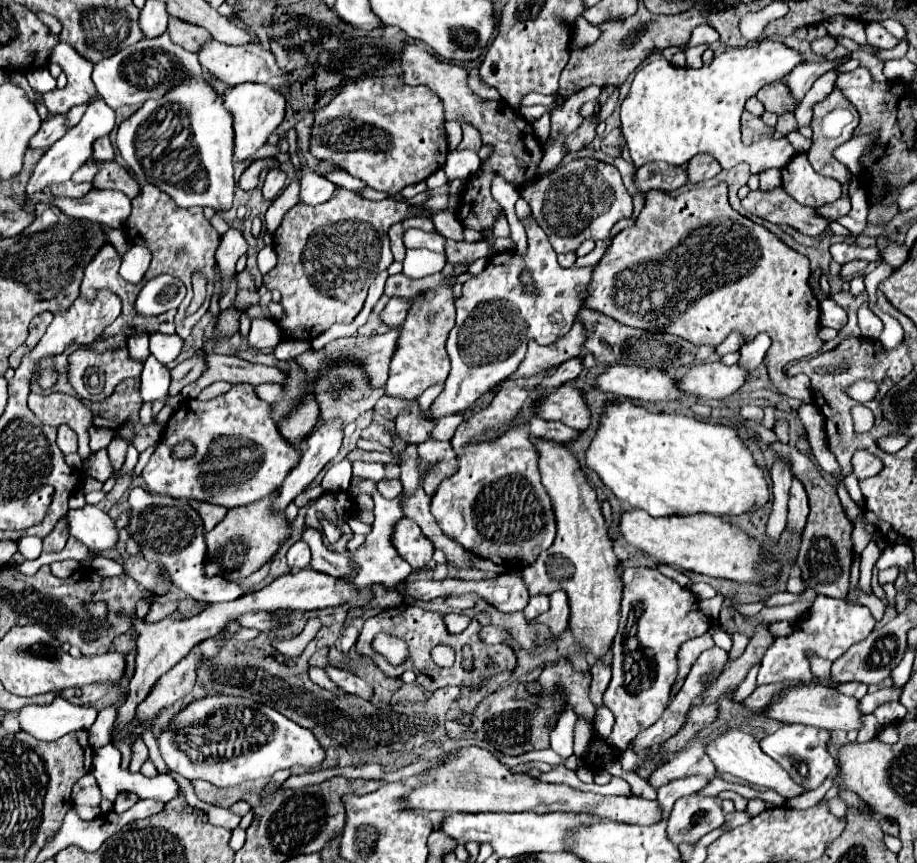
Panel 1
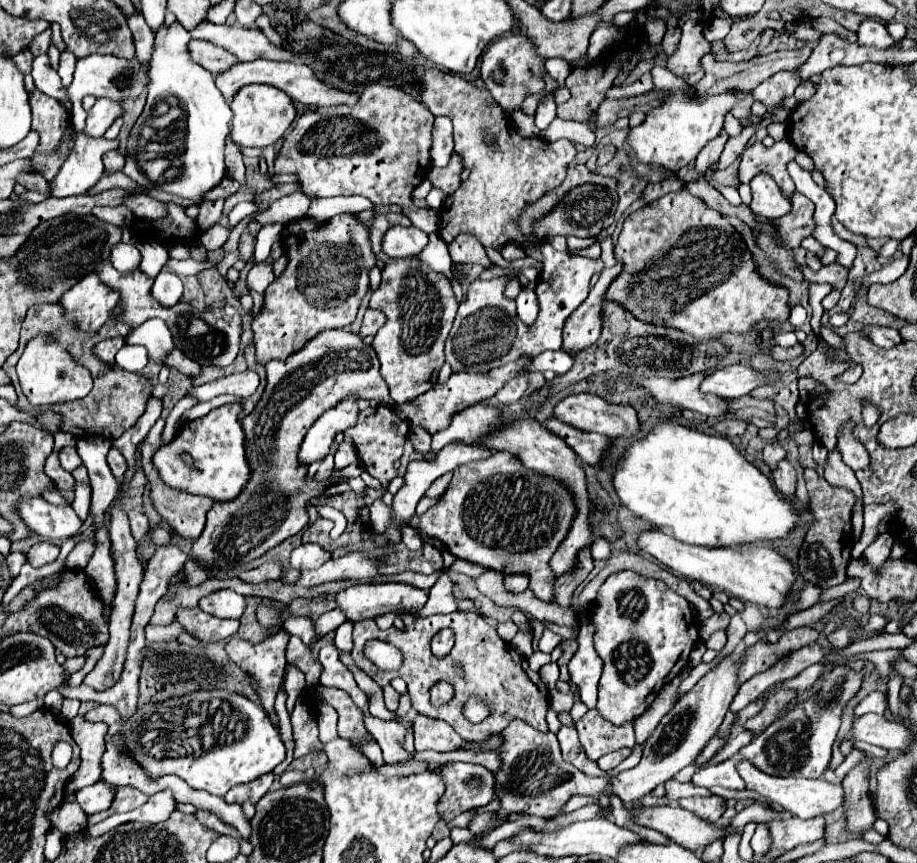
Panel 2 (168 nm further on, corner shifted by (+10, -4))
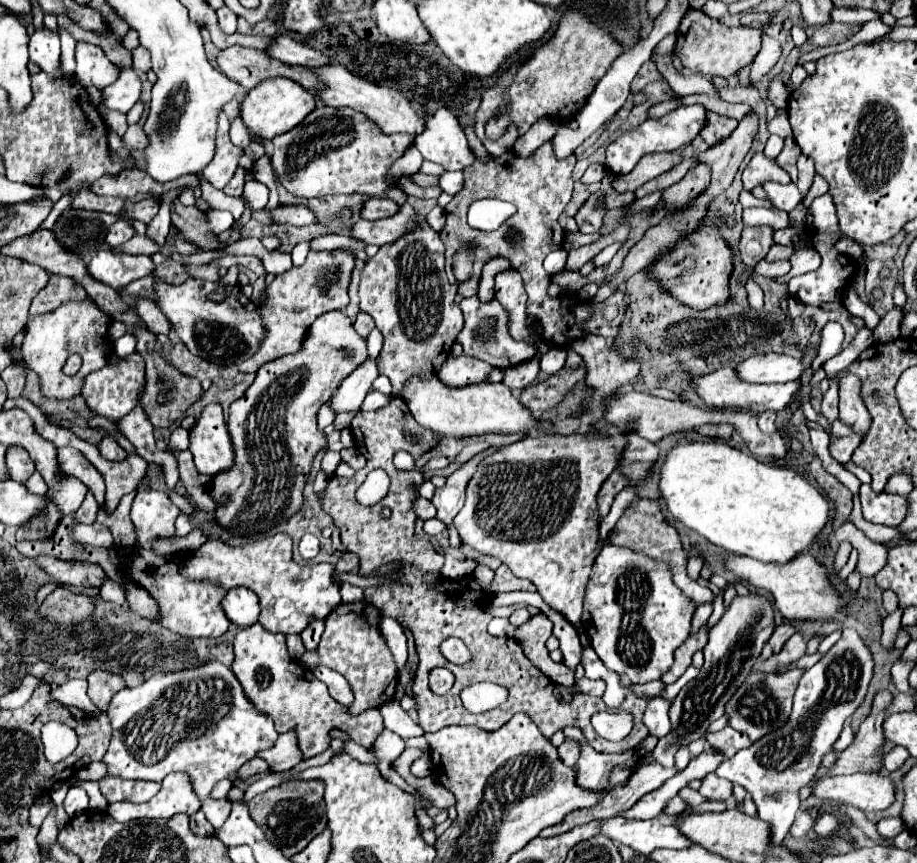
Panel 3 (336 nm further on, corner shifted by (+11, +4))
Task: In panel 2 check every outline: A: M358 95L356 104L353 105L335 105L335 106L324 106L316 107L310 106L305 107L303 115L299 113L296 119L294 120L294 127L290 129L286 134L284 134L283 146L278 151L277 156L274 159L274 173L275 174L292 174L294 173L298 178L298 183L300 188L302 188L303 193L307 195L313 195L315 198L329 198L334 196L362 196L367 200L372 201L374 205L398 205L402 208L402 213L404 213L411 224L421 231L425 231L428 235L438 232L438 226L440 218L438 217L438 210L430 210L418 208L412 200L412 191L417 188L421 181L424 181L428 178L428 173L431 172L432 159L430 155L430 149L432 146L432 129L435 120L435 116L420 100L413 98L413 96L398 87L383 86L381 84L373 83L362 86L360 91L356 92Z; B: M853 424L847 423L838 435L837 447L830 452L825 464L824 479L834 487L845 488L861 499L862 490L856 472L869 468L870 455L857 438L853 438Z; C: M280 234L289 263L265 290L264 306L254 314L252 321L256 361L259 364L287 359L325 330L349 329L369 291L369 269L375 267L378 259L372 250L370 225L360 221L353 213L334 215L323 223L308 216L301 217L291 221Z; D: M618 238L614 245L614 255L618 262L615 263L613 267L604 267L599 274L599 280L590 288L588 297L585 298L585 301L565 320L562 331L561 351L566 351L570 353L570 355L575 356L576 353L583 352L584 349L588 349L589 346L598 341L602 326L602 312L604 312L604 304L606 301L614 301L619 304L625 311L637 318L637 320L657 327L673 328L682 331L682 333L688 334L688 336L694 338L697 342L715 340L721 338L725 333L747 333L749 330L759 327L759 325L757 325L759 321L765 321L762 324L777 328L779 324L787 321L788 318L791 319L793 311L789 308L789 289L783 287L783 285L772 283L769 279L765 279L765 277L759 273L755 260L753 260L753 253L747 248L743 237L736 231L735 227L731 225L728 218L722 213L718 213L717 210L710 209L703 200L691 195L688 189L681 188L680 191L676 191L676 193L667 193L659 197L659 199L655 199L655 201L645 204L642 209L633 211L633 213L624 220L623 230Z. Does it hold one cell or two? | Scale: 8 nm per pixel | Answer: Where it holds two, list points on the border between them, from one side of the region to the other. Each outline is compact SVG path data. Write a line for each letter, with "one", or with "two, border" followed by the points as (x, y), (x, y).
A: one
B: two, border (836, 447), (840, 458), (855, 472)
C: one
D: two, border (618, 262), (621, 264), (621, 270), (608, 285), (604, 293), (606, 300)

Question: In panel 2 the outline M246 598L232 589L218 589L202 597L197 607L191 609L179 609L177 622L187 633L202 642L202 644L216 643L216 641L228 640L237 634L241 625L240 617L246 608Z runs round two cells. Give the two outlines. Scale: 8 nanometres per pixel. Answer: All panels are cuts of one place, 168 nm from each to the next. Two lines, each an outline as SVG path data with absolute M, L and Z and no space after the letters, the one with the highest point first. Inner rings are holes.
M218 589L202 597L200 609L219 619L239 619L246 608L246 598L232 589Z
M199 606L179 609L177 622L202 644L228 640L237 634L241 625L240 619L219 619L205 613Z

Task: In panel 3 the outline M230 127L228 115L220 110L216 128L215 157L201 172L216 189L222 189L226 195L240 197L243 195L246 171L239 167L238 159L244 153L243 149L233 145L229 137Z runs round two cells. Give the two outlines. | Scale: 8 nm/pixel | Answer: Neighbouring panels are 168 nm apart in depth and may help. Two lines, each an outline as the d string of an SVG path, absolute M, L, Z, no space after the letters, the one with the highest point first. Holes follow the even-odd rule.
M220 110L217 120L216 128L216 152L213 161L206 166L202 175L210 182L216 189L224 190L224 186L229 183L230 179L234 176L238 165L238 159L242 156L243 149L233 145L229 137L229 129L231 121L228 115Z
M237 167L236 172L229 183L224 186L224 193L229 196L240 197L243 195L243 189L245 186L246 171L243 167Z

